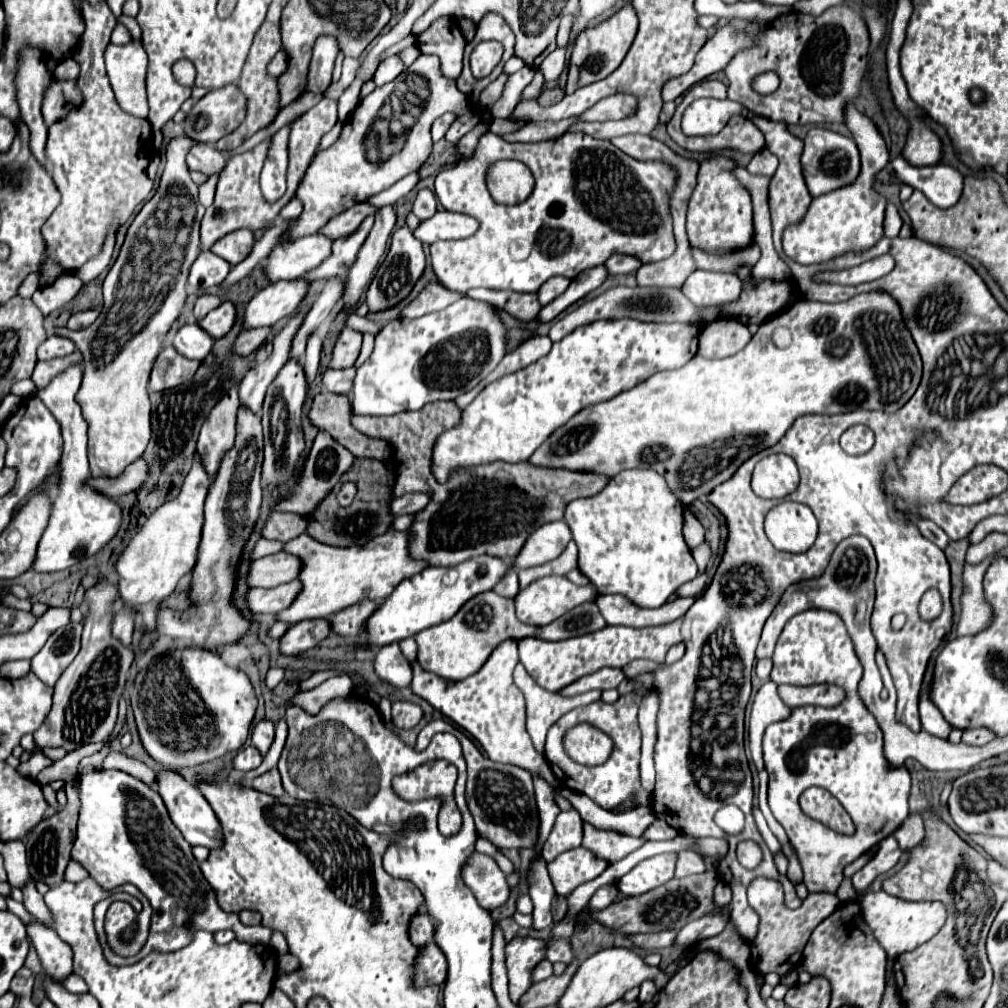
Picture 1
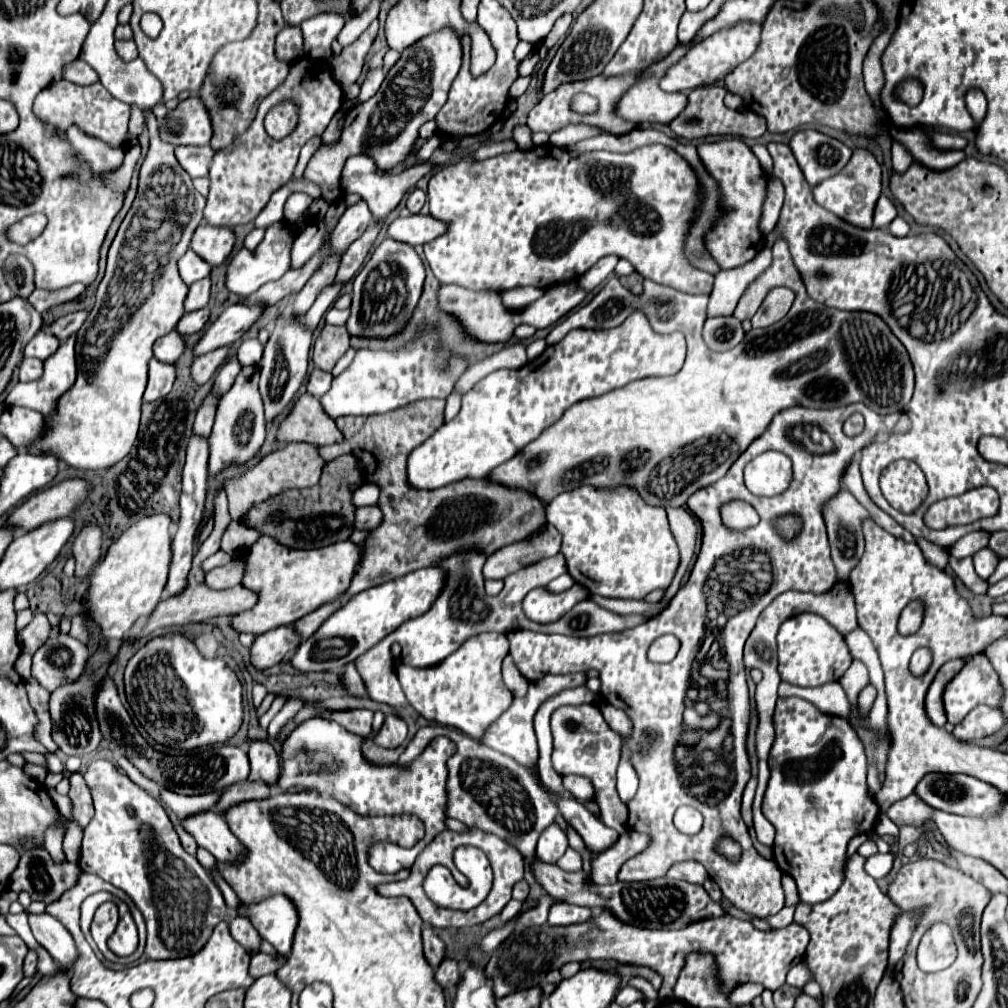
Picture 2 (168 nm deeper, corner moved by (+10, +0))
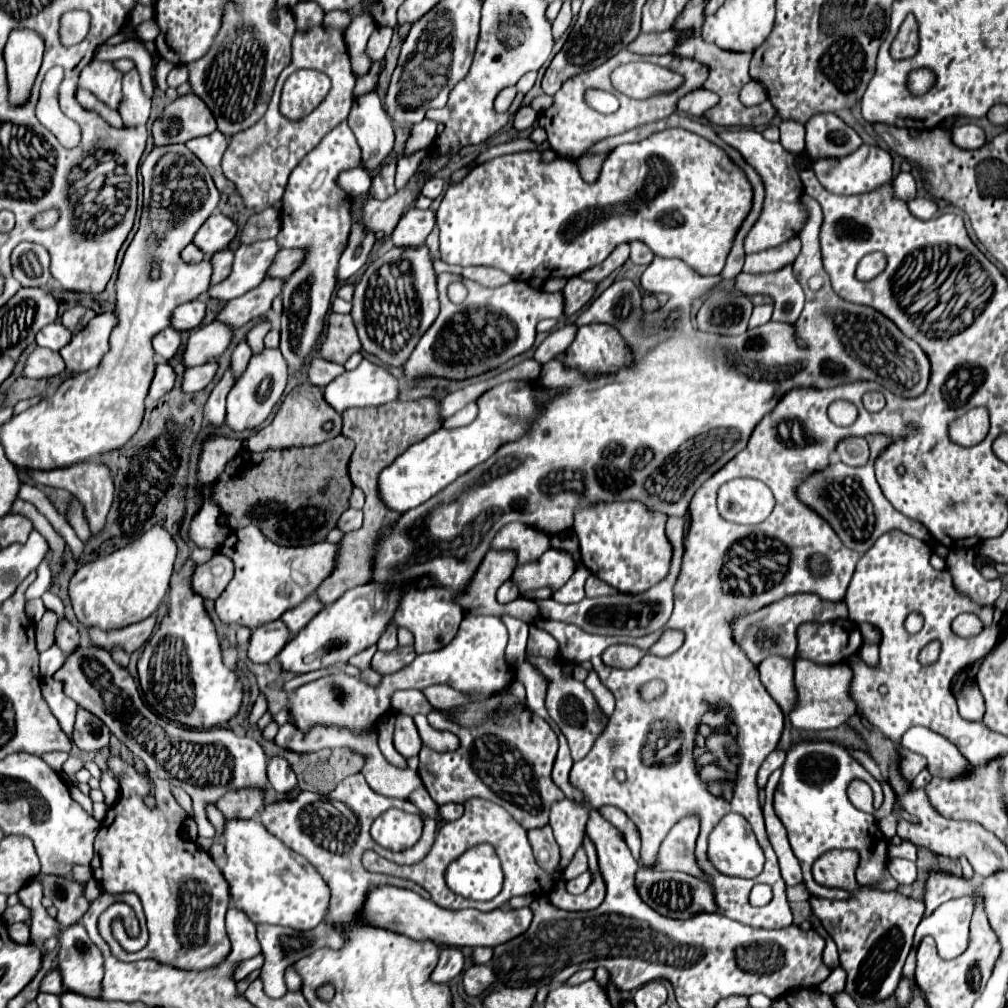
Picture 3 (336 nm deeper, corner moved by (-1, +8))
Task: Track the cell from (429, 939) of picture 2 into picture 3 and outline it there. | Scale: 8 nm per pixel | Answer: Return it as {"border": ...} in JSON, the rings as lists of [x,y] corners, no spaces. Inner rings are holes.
{"border":[[[442,949],[440,951],[440,961],[432,971],[432,981],[434,983],[442,983],[442,985],[450,985],[452,979],[462,971],[464,967],[464,957],[458,949]]]}

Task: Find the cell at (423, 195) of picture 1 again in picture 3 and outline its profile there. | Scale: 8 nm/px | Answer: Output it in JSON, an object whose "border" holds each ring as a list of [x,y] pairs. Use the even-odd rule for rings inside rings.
{"border":[[[432,177],[422,185],[422,195],[430,197],[430,199],[436,199],[442,193],[442,189],[444,189],[444,181],[440,177]]]}

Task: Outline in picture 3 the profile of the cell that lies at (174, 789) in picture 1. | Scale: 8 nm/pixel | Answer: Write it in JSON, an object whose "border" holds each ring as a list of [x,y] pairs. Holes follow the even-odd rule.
{"border":[[[260,819],[226,821],[224,843],[228,863],[222,869],[222,875],[230,885],[234,907],[244,911],[250,921],[256,925],[286,925],[309,931],[326,917],[330,889],[322,875],[302,855],[294,853],[278,837],[266,831]]]}

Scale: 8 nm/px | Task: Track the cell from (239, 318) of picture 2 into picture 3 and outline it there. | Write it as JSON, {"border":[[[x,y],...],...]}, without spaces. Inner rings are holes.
{"border":[[[210,323],[204,327],[198,327],[196,331],[192,331],[184,355],[182,355],[182,365],[188,367],[198,367],[204,365],[208,361],[216,361],[224,349],[228,347],[232,335],[232,331],[226,325],[220,323]]]}

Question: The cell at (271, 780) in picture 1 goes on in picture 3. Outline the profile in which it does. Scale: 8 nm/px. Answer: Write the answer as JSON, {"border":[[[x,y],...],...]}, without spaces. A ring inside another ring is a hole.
{"border":[[[240,789],[226,793],[214,805],[226,819],[252,819],[264,803],[264,793],[258,789]]]}

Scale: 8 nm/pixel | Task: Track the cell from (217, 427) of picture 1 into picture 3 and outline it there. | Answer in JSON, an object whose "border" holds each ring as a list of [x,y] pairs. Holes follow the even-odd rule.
{"border":[[[268,319],[256,323],[256,325],[250,329],[250,333],[248,333],[248,343],[250,343],[250,347],[254,347],[254,349],[252,349],[254,353],[260,353],[260,351],[264,349],[264,337],[266,337],[266,333],[268,333],[270,329],[272,329],[272,323],[270,323]]]}

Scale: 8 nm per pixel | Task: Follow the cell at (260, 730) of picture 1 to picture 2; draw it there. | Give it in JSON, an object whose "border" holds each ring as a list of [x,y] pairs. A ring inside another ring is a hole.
{"border":[[[251,741],[249,743],[249,761],[251,761],[251,781],[263,781],[275,785],[279,777],[279,757],[275,747],[269,741]]]}

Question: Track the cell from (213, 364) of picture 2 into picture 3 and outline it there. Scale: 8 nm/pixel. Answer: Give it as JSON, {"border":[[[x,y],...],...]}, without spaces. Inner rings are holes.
{"border":[[[212,361],[212,363],[206,363],[206,365],[202,365],[202,367],[186,369],[180,389],[182,389],[184,393],[202,391],[202,389],[212,381],[212,377],[216,375],[216,369],[218,369],[218,365],[216,365],[214,361]]]}

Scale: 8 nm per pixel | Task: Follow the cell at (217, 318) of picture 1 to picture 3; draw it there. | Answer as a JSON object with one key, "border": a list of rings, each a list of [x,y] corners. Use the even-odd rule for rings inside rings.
{"border":[[[198,299],[190,301],[190,303],[184,303],[184,305],[178,305],[178,309],[174,309],[172,313],[172,321],[170,325],[176,329],[176,331],[190,331],[190,329],[196,329],[202,319],[204,319],[204,309],[206,305]]]}

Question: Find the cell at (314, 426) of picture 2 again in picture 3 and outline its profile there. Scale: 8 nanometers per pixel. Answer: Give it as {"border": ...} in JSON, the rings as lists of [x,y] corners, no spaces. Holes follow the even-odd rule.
{"border":[[[304,383],[294,387],[286,399],[282,401],[278,413],[274,415],[272,423],[258,429],[252,437],[248,437],[244,441],[246,449],[250,451],[266,451],[266,449],[284,449],[284,447],[300,447],[300,445],[318,445],[326,439],[332,439],[340,433],[342,427],[342,417],[340,413],[336,413],[334,409],[330,409],[330,405],[326,405],[324,397],[322,397],[322,389],[314,387],[312,383]],[[332,423],[332,429],[326,431],[324,425]]]}

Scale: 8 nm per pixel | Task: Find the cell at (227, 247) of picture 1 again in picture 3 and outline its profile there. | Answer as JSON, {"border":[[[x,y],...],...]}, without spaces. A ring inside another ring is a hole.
{"border":[[[214,213],[208,217],[206,225],[202,225],[202,229],[198,229],[198,233],[194,235],[194,245],[206,255],[214,255],[222,251],[234,239],[234,235],[236,225],[232,223],[232,219],[222,213]]]}

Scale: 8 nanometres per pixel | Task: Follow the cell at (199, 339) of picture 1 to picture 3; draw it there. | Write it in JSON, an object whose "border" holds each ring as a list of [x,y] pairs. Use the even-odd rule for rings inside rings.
{"border":[[[166,327],[152,337],[152,347],[162,359],[172,359],[180,347],[180,333],[172,327]]]}

